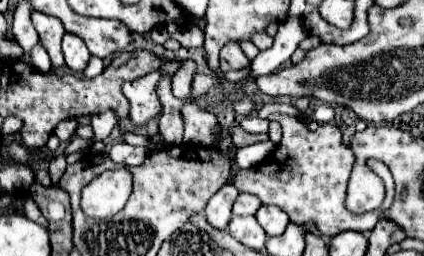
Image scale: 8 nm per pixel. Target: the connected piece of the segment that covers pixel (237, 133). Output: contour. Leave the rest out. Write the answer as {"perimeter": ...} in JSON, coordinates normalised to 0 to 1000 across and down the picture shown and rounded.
{"perimeter":[[[545,496],[545,551],[554,574],[578,574],[611,551],[630,551],[630,527],[592,527],[592,520],[578,520],[568,496]]]}

